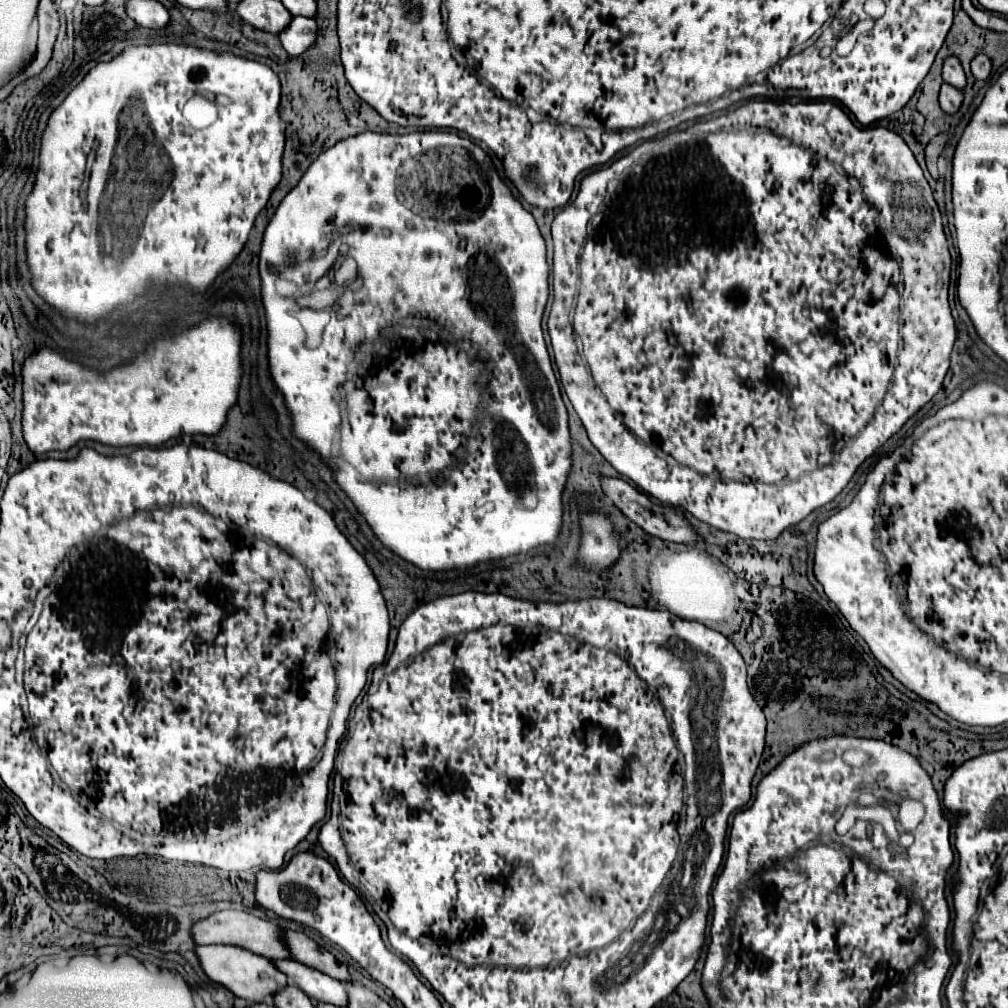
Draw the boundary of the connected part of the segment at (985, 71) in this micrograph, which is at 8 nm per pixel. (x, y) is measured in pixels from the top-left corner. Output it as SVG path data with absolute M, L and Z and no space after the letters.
M976 55L974 57L974 61L972 61L972 75L976 79L980 79L980 81L988 79L990 69L992 69L992 63L990 63L990 59L986 55Z

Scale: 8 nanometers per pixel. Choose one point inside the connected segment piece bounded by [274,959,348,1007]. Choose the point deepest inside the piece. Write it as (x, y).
(323, 989)

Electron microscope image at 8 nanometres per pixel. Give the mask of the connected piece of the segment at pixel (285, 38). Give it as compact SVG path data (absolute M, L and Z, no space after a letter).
M292 17L292 23L286 27L286 31L282 31L280 41L290 57L298 57L316 43L316 31L318 27L314 19Z

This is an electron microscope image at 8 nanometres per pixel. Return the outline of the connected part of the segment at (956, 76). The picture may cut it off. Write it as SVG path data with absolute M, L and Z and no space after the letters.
M948 57L948 59L944 61L942 77L944 77L944 81L946 81L948 85L964 91L964 87L966 87L966 75L964 75L964 69L962 69L962 65L960 65L960 61L958 61L956 57Z

